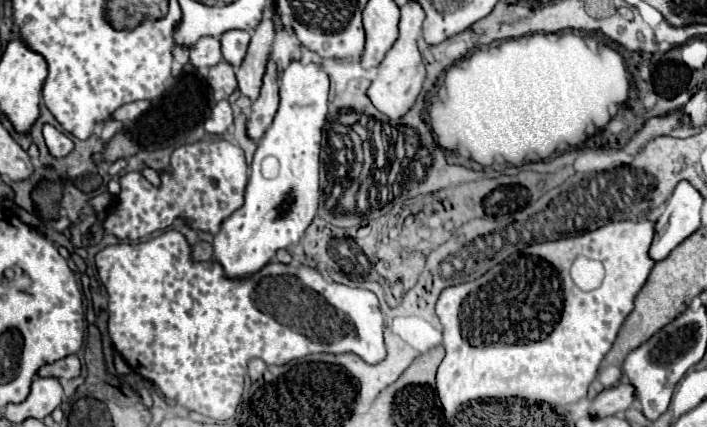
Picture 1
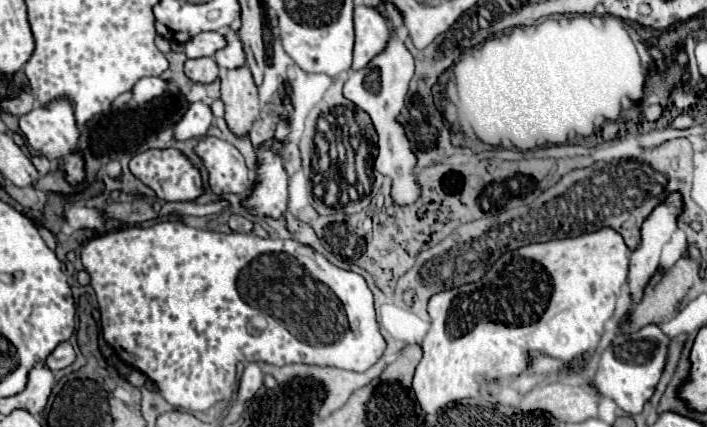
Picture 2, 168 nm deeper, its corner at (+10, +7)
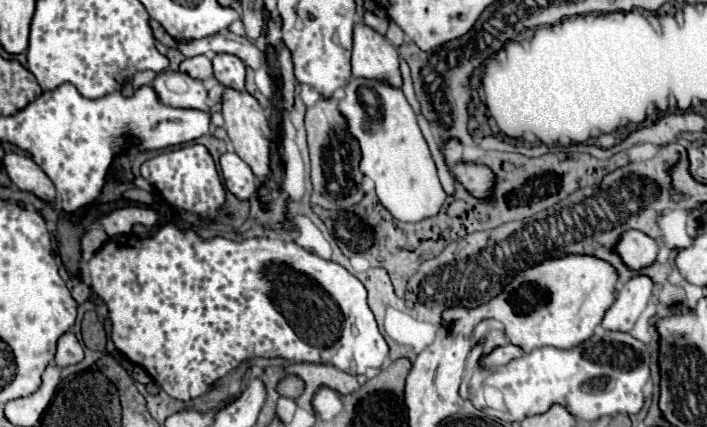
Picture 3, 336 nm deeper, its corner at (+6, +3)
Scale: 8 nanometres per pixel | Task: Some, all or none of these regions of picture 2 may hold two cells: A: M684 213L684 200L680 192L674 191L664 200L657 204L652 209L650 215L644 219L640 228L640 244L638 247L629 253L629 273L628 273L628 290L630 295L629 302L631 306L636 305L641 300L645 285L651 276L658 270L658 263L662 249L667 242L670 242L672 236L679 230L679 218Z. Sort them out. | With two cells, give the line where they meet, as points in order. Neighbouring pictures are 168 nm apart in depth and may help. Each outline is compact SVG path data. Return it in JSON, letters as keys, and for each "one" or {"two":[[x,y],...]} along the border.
{"A":"one"}

